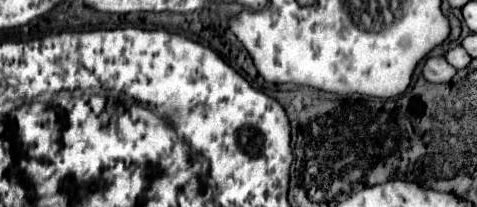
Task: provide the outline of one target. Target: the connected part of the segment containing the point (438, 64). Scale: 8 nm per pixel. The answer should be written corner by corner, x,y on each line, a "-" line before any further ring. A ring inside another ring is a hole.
429,57
423,67
423,77
429,83
447,83
457,71
447,63
445,57

